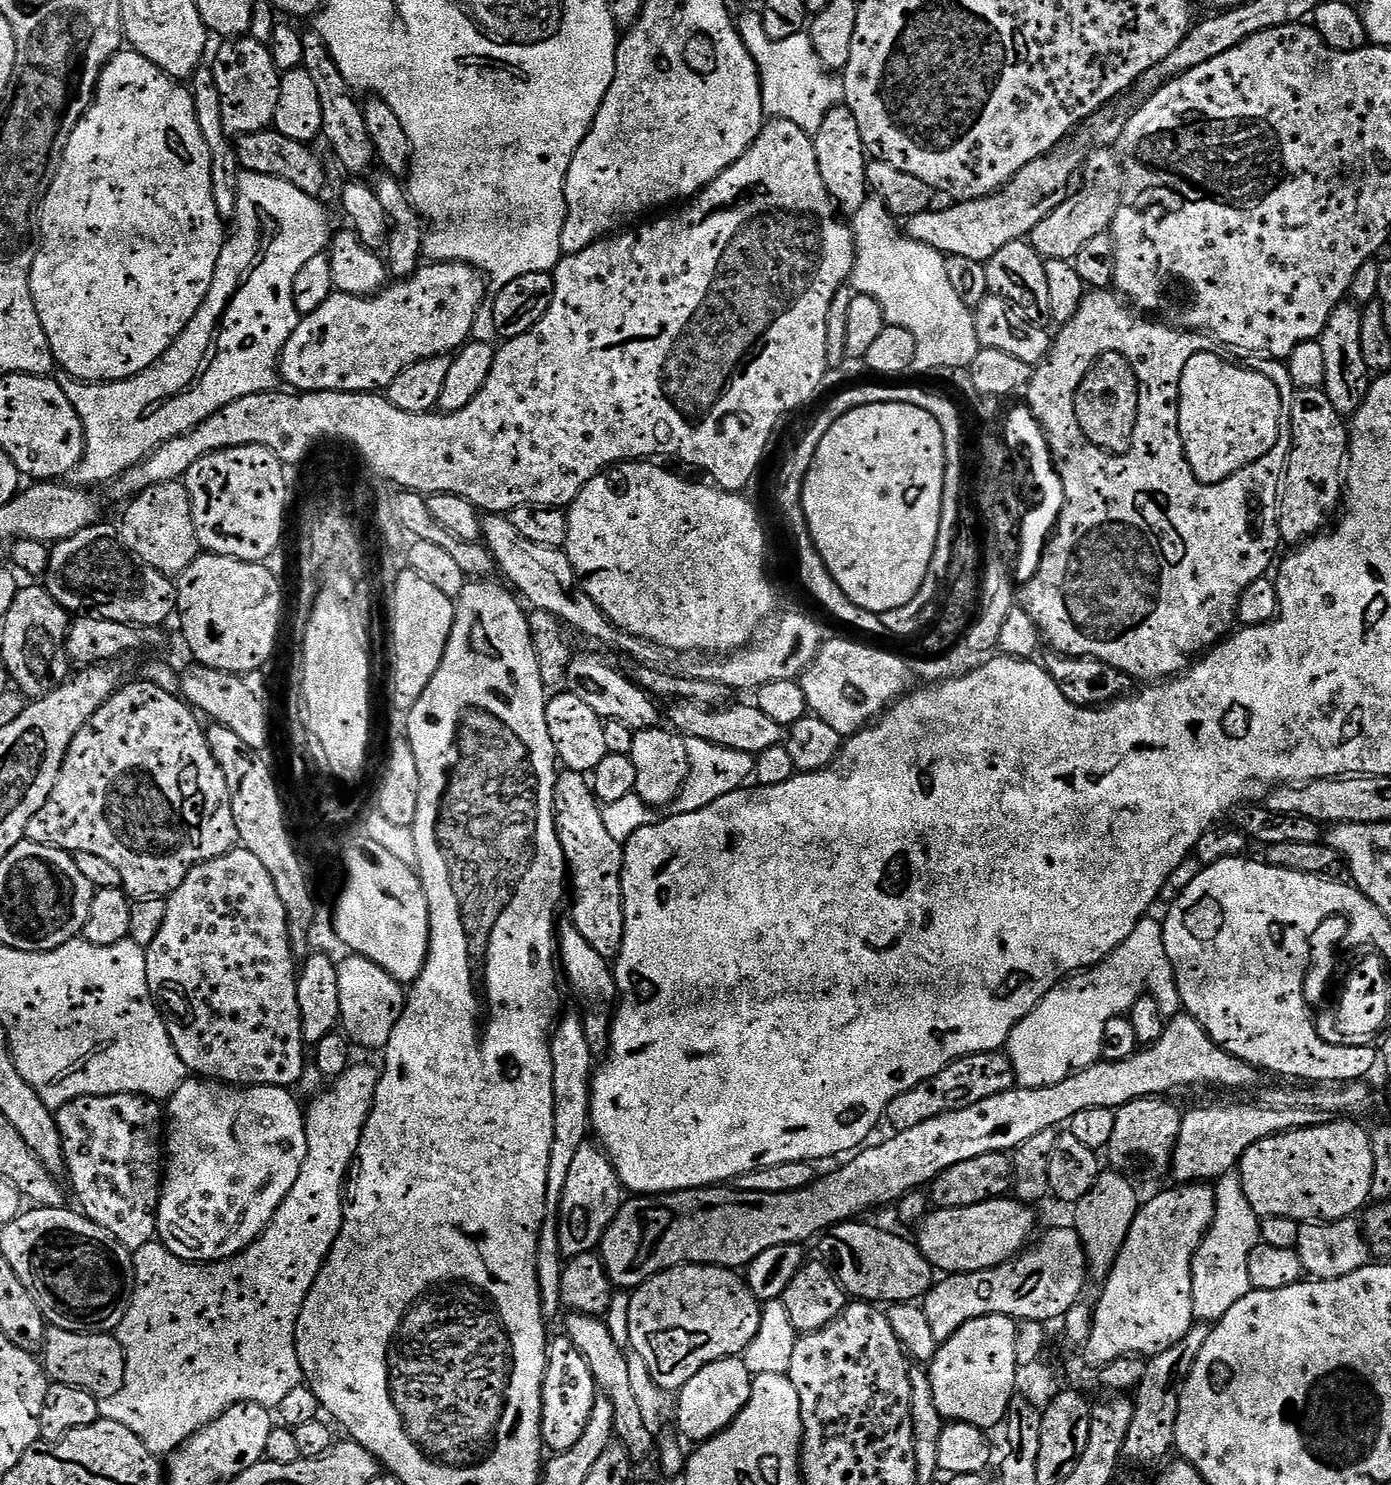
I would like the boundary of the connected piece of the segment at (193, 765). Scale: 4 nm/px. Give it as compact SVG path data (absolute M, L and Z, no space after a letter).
M137 678L133 684L127 684L117 688L115 694L84 723L82 730L74 734L74 742L70 742L70 750L60 767L58 782L54 782L54 790L50 790L46 806L42 806L42 810L30 818L30 826L26 826L24 835L30 842L48 844L51 848L61 848L63 852L85 852L106 858L106 862L111 862L118 869L121 885L133 901L167 898L174 890L178 890L178 886L182 886L186 874L195 864L218 858L237 847L239 834L230 802L230 786L226 786L226 774L222 774L210 750L205 725L200 725L201 717L179 695L167 693L146 679Z

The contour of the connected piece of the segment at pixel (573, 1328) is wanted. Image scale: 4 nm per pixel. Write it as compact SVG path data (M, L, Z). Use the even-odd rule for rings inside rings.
M573 1312L567 1317L563 1331L578 1346L582 1358L586 1358L586 1366L590 1366L590 1372L596 1379L596 1387L606 1398L610 1398L610 1406L614 1406L614 1436L619 1443L623 1444L632 1455L633 1461L640 1462L648 1456L648 1451L653 1451L653 1429L649 1428L646 1418L642 1414L642 1406L636 1397L637 1385L632 1385L632 1368L624 1357L618 1341L612 1337L610 1329L604 1325L605 1321L599 1316L587 1316L581 1312Z

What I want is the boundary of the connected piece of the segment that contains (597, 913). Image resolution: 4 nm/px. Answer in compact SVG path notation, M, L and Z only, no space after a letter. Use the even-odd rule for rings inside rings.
M561 771L554 786L556 833L562 842L564 863L570 873L570 923L610 962L620 954L624 937L624 899L622 874L624 873L624 846L606 830L602 822L602 805L592 792L589 777L582 772Z

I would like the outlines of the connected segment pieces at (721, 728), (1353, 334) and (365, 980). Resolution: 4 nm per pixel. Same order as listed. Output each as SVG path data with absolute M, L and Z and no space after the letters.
M681 700L669 707L672 709L666 712L666 716L667 719L668 716L672 719L671 727L685 737L702 738L706 742L714 742L718 746L726 746L730 750L742 750L750 753L754 758L759 756L762 750L770 750L770 746L785 743L785 728L770 719L767 714L762 714L762 710L756 707L755 703L730 704L709 706L695 704L693 700Z
M1351 302L1340 304L1330 314L1326 326L1322 330L1319 342L1322 346L1322 355L1326 361L1326 378L1324 379L1324 393L1326 398L1330 398L1330 403L1334 405L1334 410L1338 410L1341 416L1351 418L1360 409L1360 403L1364 400L1364 395L1368 393L1370 383L1370 373L1366 362L1362 358L1362 318L1361 309Z
M350 954L338 967L338 992L341 1025L349 1041L366 1050L381 1051L387 1047L394 1026L404 1013L407 1000L405 987L399 980L365 956Z

